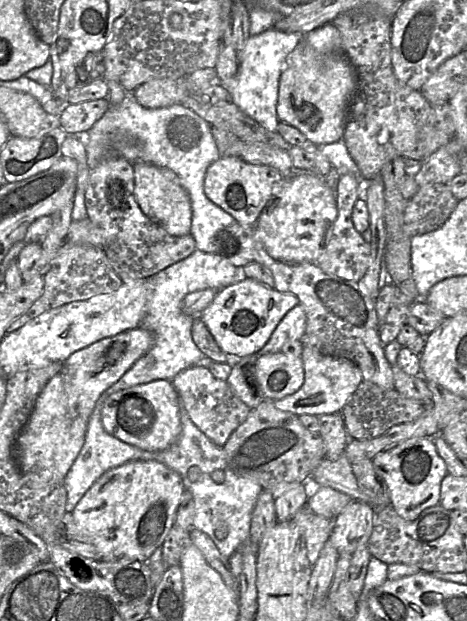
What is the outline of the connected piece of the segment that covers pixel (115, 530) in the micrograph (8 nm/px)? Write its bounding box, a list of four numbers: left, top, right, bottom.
[69,460,184,562]

